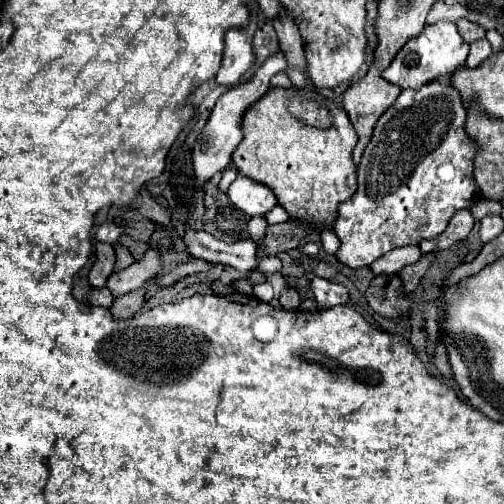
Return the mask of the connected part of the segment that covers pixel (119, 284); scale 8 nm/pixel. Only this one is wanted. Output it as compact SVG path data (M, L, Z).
M153 246L151 250L147 250L145 258L139 262L133 262L131 266L127 266L125 270L113 272L107 278L105 288L111 290L113 296L121 296L127 294L131 290L143 288L151 278L155 278L161 272L161 262L159 262L159 252Z

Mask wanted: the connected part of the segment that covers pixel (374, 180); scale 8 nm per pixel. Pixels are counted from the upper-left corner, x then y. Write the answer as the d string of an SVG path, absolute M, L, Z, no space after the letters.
M433 80L417 90L401 90L395 104L377 120L373 136L357 166L357 192L339 204L337 220L333 230L341 240L337 250L339 262L349 268L363 268L375 262L381 254L413 244L417 246L425 238L439 236L451 216L463 208L469 208L475 200L475 178L473 162L479 144L465 132L467 110L461 94L451 86L449 80Z

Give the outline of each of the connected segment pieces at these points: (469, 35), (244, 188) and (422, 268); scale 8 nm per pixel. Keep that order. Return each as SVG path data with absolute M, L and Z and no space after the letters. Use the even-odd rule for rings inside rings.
M457 20L457 28L459 28L459 34L463 36L465 42L475 42L475 40L481 40L485 38L485 28L483 26L477 26L475 22L469 22L469 20Z
M241 174L229 186L227 194L231 202L249 216L265 216L277 204L277 198L271 188Z
M423 254L419 262L415 262L415 264L407 266L407 268L403 268L403 270L397 274L397 276L403 280L403 288L405 288L407 294L417 288L419 278L423 278L423 274L427 272L431 260L433 260L433 254Z

